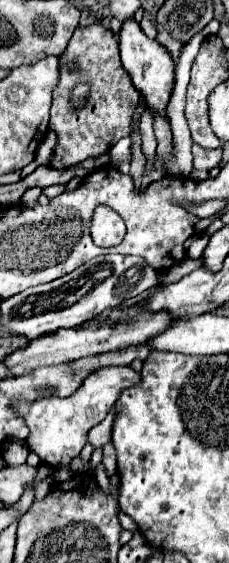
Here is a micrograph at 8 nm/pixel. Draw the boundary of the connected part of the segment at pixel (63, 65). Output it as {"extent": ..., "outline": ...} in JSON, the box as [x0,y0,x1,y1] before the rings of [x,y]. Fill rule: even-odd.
{"extent":[49,24,141,170],"outline":[[[101,24],[77,28],[73,32],[67,50],[59,58],[59,68],[65,70],[65,76],[59,76],[51,100],[51,128],[57,132],[59,144],[49,166],[65,170],[87,158],[107,154],[113,144],[117,144],[123,136],[129,136],[131,116],[139,104],[141,94],[121,64],[117,38]],[[79,80],[87,80],[87,84],[91,84],[91,96],[81,110],[71,112],[71,106],[67,104],[67,92],[71,92]]]}

